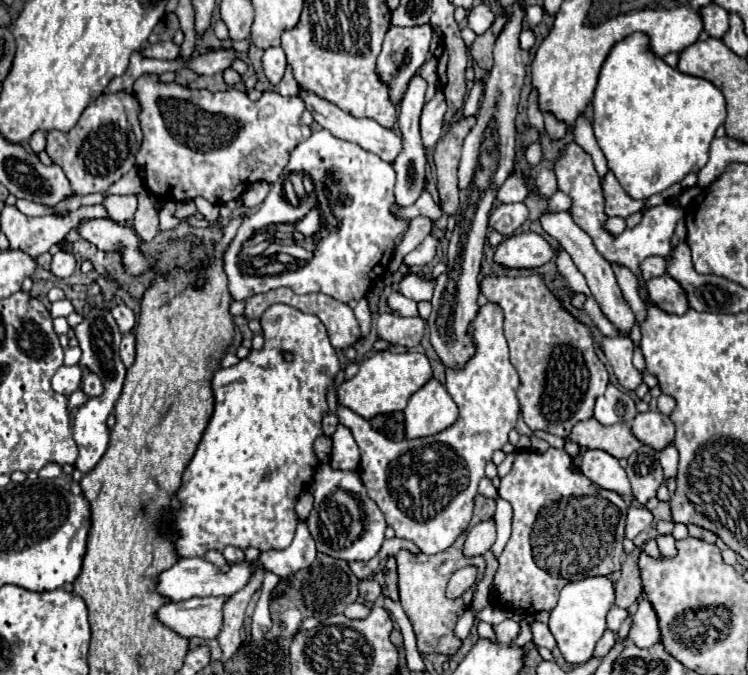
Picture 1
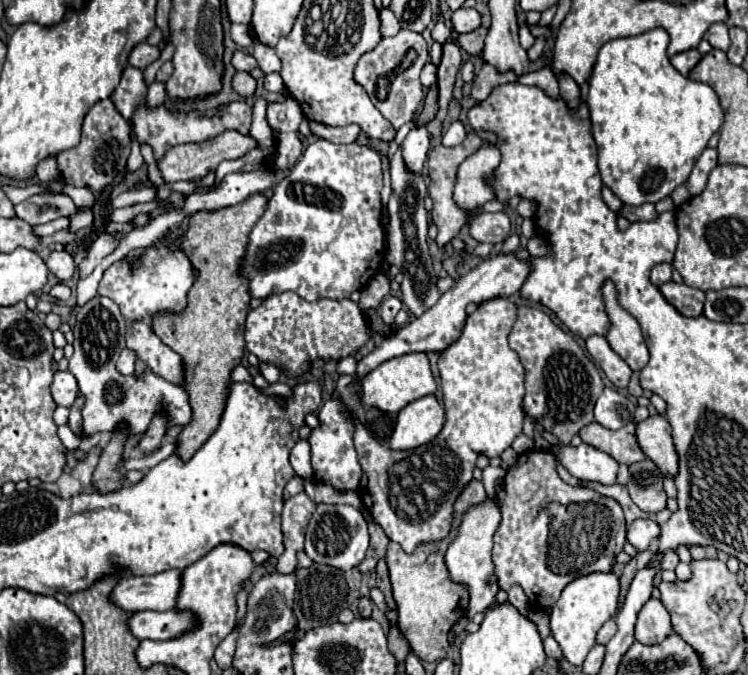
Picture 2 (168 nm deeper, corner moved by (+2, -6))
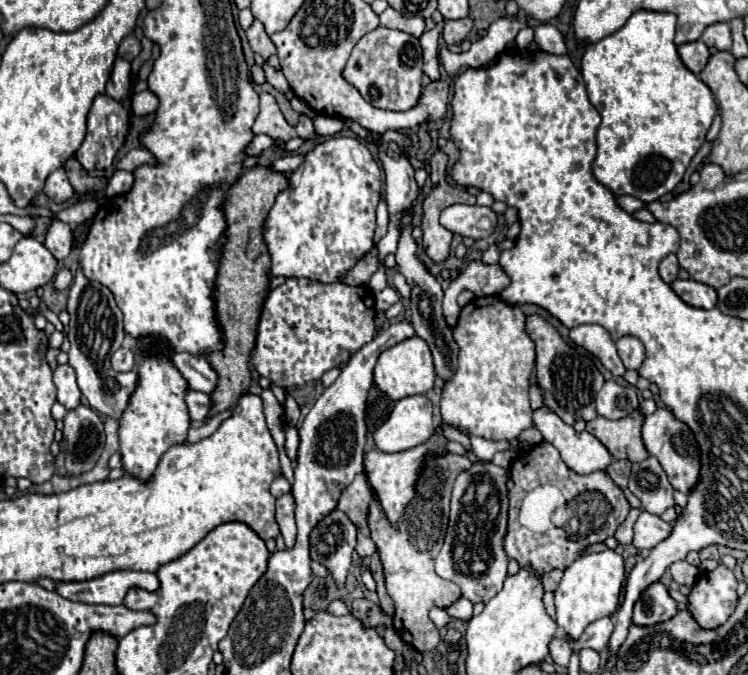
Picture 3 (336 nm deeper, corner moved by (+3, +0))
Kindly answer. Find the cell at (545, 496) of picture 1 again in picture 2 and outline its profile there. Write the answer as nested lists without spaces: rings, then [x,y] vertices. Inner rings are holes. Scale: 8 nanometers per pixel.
[[[528,451],[520,455],[516,465],[512,465],[506,471],[504,491],[506,491],[506,497],[502,499],[502,521],[498,531],[494,533],[494,549],[492,549],[496,579],[504,591],[508,591],[512,585],[520,585],[532,609],[548,611],[558,601],[562,589],[570,581],[590,573],[612,571],[614,559],[626,543],[626,521],[624,521],[622,507],[614,499],[602,497],[592,489],[572,487],[564,483],[556,473],[554,455],[550,451]],[[550,503],[564,505],[568,511],[566,517],[564,519],[550,517],[546,509]]]

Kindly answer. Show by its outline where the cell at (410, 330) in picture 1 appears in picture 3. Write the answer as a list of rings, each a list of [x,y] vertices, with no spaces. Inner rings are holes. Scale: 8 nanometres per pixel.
[[[385,287],[381,293],[375,295],[375,309],[385,313],[393,303],[399,301],[399,293],[393,287]]]

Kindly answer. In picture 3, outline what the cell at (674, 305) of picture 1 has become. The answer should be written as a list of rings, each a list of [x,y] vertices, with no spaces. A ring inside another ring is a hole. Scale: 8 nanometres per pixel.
[[[687,279],[687,281],[673,281],[671,289],[687,303],[693,307],[701,307],[701,309],[713,309],[717,305],[717,291],[705,283]]]

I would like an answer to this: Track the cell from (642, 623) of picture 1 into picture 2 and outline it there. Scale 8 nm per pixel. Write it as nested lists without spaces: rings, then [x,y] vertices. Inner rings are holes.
[[[650,599],[636,621],[636,641],[642,645],[658,645],[672,633],[670,615],[658,599]]]

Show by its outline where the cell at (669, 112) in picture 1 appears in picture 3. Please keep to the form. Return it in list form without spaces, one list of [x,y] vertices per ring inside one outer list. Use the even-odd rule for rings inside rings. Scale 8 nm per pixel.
[[[639,9],[621,29],[597,43],[589,43],[581,57],[581,75],[585,79],[589,101],[601,115],[593,177],[617,193],[617,197],[631,195],[651,203],[661,195],[671,193],[683,179],[693,155],[705,143],[707,131],[715,117],[717,103],[711,89],[685,67],[677,53],[677,45],[673,43],[675,21],[677,17],[673,13]]]

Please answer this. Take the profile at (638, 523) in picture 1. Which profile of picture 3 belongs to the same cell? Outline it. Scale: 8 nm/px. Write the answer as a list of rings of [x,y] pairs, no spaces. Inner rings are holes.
[[[641,511],[637,523],[635,523],[635,539],[633,545],[639,549],[653,549],[657,543],[667,539],[671,535],[673,525],[665,523],[661,517],[651,515],[647,511]]]

